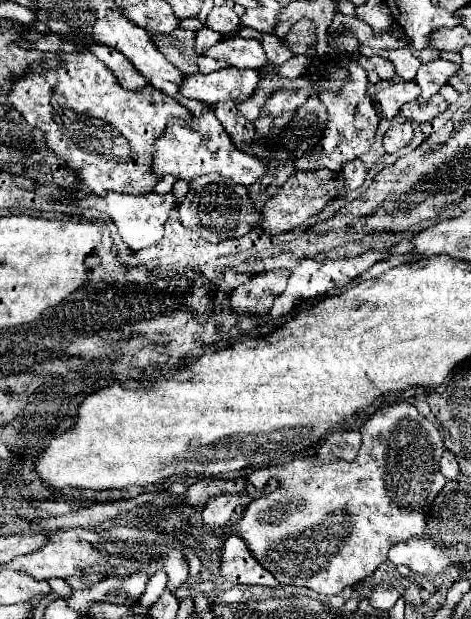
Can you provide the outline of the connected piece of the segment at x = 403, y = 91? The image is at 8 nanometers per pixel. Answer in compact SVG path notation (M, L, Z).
M397 81L397 83L391 83L391 85L383 87L383 89L379 89L377 95L373 97L373 105L383 117L393 119L399 113L401 105L407 103L407 101L417 99L419 93L421 91L419 91L417 83L413 83L413 81Z

